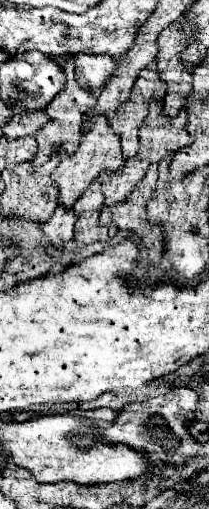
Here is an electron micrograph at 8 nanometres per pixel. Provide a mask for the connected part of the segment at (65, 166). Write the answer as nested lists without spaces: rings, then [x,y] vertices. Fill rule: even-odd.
[[[90,115],[90,121],[86,127],[86,133],[82,135],[80,147],[72,155],[64,157],[62,163],[58,165],[58,169],[52,173],[52,179],[60,189],[58,203],[64,205],[66,209],[70,209],[76,203],[76,199],[88,189],[88,185],[100,173],[118,171],[118,169],[122,169],[122,165],[124,165],[124,159],[122,159],[122,149],[120,149],[120,137],[112,131],[108,117],[106,115]]]

